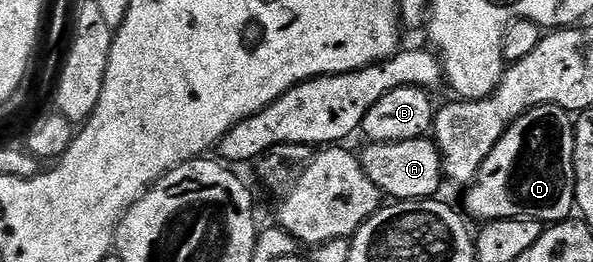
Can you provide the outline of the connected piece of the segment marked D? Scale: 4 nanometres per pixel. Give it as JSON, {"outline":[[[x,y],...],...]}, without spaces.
{"outline":[[[539,105],[518,117],[489,151],[465,193],[467,209],[479,223],[514,217],[533,217],[544,223],[568,220],[577,209],[572,114],[559,105]]]}

